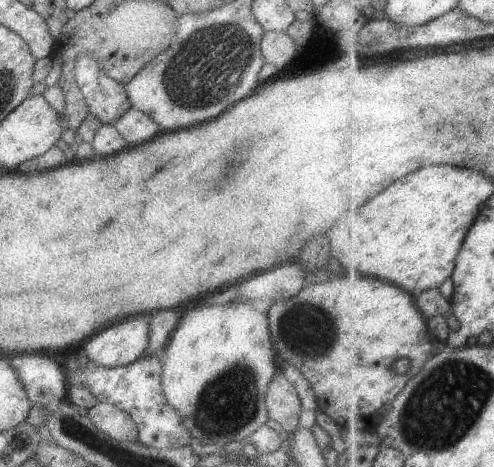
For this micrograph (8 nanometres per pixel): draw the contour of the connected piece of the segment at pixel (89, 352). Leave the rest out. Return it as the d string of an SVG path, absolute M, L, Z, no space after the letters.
M132 316L120 324L96 334L90 342L85 340L80 351L101 367L121 367L138 360L149 347L149 320Z

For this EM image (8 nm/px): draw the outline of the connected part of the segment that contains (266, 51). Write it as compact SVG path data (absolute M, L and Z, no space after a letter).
M265 31L260 48L266 63L284 68L296 54L294 39L286 31Z

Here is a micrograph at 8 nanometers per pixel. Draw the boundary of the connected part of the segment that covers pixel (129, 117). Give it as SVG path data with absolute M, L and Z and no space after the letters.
M132 108L119 117L113 125L130 146L147 143L162 130L161 126L145 112Z

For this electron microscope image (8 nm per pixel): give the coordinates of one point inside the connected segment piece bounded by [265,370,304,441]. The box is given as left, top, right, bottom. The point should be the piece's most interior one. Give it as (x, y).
(283, 404)

